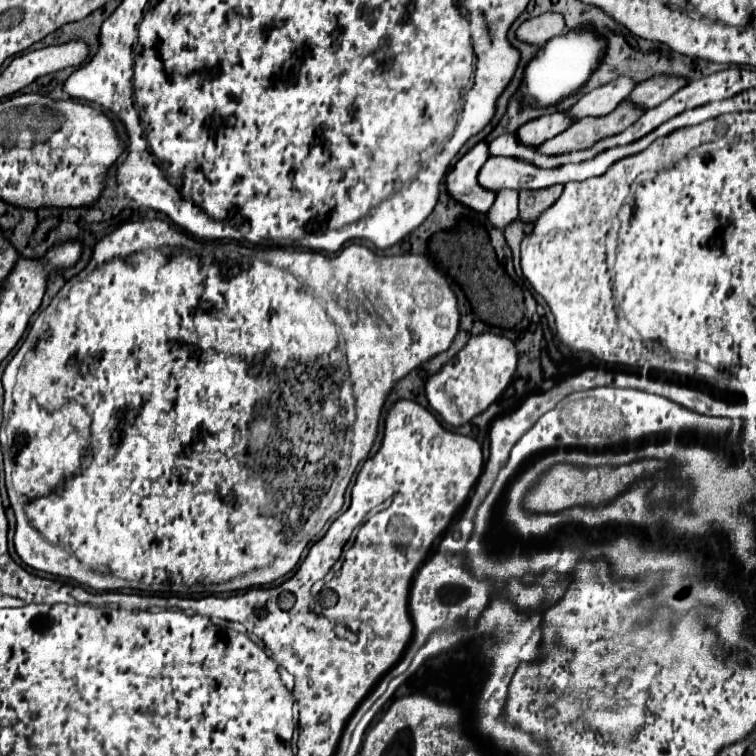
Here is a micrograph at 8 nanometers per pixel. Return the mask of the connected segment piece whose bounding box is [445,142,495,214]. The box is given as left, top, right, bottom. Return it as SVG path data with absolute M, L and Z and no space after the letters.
M479 142L453 166L453 170L445 178L445 188L449 196L477 214L487 212L495 200L493 192L483 190L477 184L477 174L485 162L487 162L487 144Z

